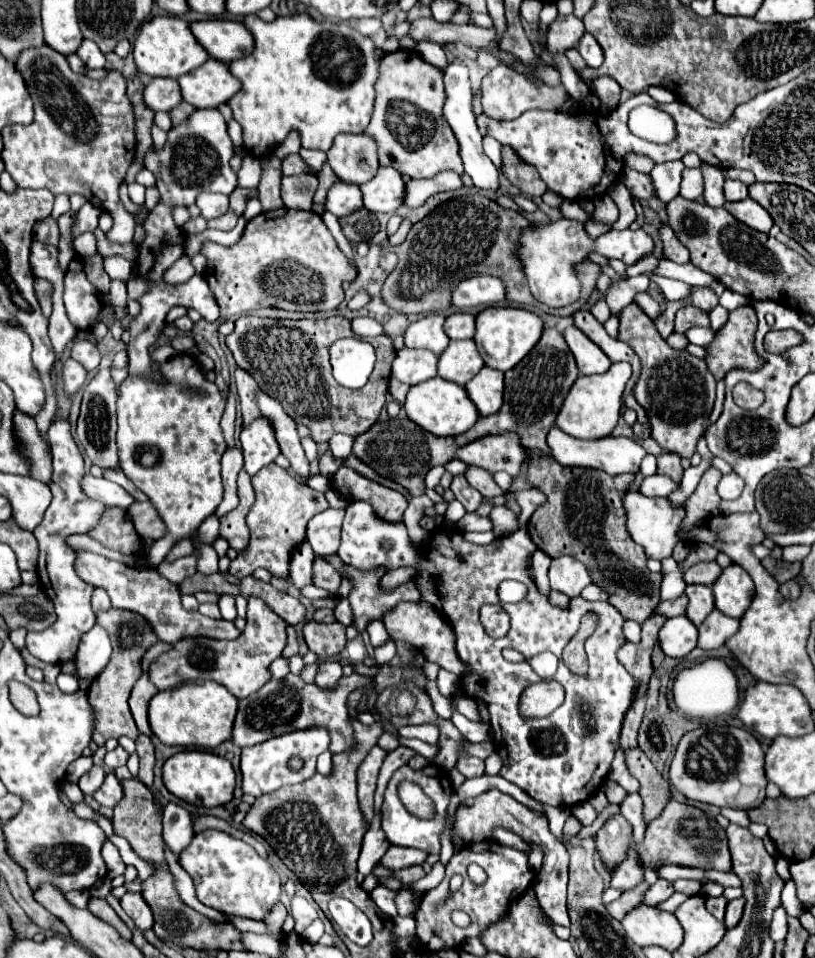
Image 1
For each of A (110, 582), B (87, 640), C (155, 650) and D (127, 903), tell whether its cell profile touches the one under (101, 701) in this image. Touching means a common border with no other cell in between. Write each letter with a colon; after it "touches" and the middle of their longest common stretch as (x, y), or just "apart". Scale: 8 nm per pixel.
A: touches (140, 616)
B: touches (110, 644)
C: touches (143, 655)
D: apart

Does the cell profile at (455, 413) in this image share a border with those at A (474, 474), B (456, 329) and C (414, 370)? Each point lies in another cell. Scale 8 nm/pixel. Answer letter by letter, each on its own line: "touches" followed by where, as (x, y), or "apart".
A: apart
B: apart
C: touches (424, 380)

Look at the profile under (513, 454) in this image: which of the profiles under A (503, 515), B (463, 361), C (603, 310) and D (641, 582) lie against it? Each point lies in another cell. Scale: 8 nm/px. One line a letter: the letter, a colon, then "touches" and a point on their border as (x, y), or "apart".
A: apart
B: apart
C: apart
D: touches (527, 461)

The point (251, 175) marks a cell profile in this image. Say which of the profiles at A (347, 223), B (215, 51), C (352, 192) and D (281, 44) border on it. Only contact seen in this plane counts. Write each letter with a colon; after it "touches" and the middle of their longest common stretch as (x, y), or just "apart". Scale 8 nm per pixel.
A: apart
B: apart
C: apart
D: touches (253, 154)

